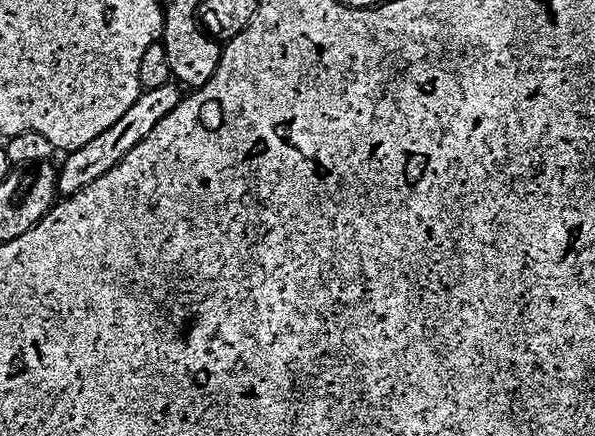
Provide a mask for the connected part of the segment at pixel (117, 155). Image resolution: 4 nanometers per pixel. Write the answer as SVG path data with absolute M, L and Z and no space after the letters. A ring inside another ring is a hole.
M169 82L141 91L134 106L130 106L130 110L126 110L126 114L122 114L122 118L118 118L118 122L114 122L114 126L106 126L106 130L102 130L102 134L98 134L98 138L90 138L90 142L86 142L86 146L71 149L65 155L68 157L61 162L60 168L58 164L58 171L55 173L56 192L61 197L72 196L78 190L90 186L90 182L94 182L94 178L102 178L102 174L106 174L106 170L110 170L122 158L126 158L126 154L130 154L130 150L134 150L134 146L138 142L142 142L142 138L146 138L146 134L150 134L150 130L154 130L154 126L158 126L160 119L166 114L170 114L170 110L174 110L174 106L178 106L178 102L182 98L182 92L179 90L181 91L175 83Z

